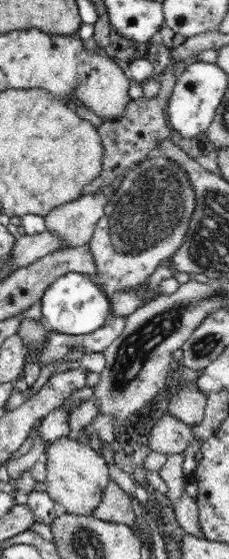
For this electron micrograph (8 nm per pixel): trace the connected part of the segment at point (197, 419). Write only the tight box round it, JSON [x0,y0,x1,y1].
[169,381,209,427]

